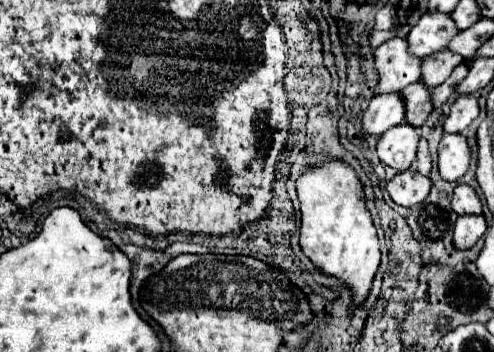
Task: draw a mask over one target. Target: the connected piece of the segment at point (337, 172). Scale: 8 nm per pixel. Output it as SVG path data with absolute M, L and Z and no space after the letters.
M329 160L321 166L311 166L297 180L297 194L301 202L301 232L299 246L303 254L325 276L335 276L351 292L349 308L359 308L373 286L379 266L379 242L369 212L365 210L363 188L353 168Z

